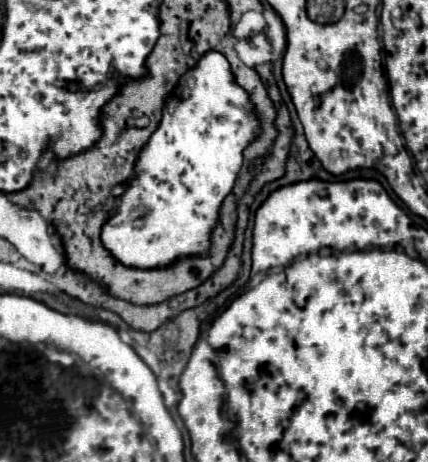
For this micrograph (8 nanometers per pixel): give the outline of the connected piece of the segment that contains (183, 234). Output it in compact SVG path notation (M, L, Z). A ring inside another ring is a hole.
M215 50L205 52L205 54L199 58L199 62L197 62L191 70L187 70L187 72L181 76L179 86L189 88L187 94L185 94L185 96L175 94L173 100L171 100L171 102L173 102L173 108L165 108L165 110L163 110L163 118L161 118L161 122L159 122L159 128L151 134L151 138L149 138L147 144L141 148L141 152L139 152L139 156L137 156L137 160L135 160L135 168L133 168L131 180L127 180L127 182L123 184L123 192L121 192L119 202L117 202L117 212L115 212L115 214L103 224L103 228L101 228L101 244L103 244L103 248L107 248L109 254L111 254L119 264L129 266L129 268L159 270L159 268L167 268L167 266L175 264L179 258L207 256L207 252L211 250L211 234L213 234L213 230L215 230L215 226L217 226L217 222L219 222L221 204L223 204L225 196L233 190L235 180L237 180L237 176L239 176L239 172L241 172L241 166L243 166L243 150L245 150L251 142L255 142L255 140L259 138L259 134L261 134L261 124L259 124L259 116L257 116L257 112L255 112L255 106L251 104L251 98L249 98L247 90L243 90L243 88L237 84L235 74L231 72L231 64L227 62L227 58L225 58L221 52L215 52ZM135 206L145 206L145 208L149 208L149 214L143 216L143 218L139 218L139 220L129 220L127 216L129 216L129 212L131 212Z

